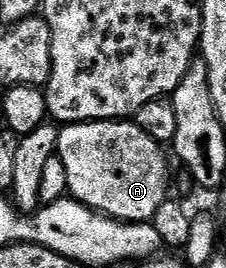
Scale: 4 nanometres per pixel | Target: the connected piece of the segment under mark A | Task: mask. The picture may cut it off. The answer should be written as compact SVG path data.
M133 120L70 122L57 131L56 157L63 160L67 172L68 197L120 222L152 222L155 212L159 212L159 204L170 197L169 162L161 150L164 150L162 143L151 140Z

